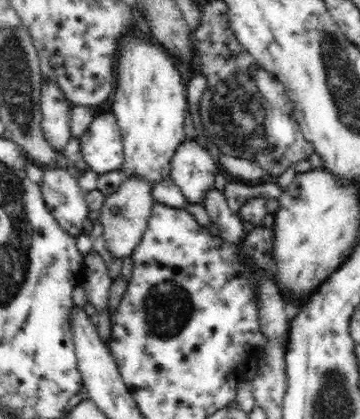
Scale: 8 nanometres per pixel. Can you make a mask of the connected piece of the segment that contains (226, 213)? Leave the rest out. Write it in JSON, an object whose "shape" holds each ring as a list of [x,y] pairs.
{"shape":[[[215,187],[207,193],[204,207],[210,216],[210,220],[215,223],[220,231],[220,237],[229,244],[243,242],[243,236],[246,232],[243,229],[243,223],[241,223],[239,216],[233,213],[233,210],[228,206],[224,194]]]}

